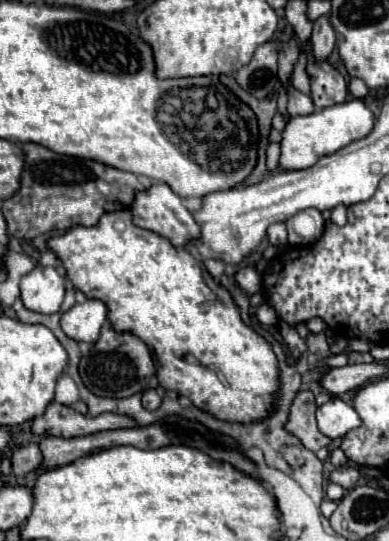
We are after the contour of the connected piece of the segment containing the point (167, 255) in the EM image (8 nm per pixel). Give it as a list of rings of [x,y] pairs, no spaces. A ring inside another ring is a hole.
[[[129,209],[105,213],[93,227],[71,227],[67,233],[51,237],[47,247],[63,263],[75,289],[87,299],[99,299],[107,305],[107,319],[117,333],[133,333],[149,345],[159,363],[157,379],[161,387],[189,397],[195,407],[223,421],[255,421],[255,417],[267,413],[267,405],[279,389],[277,357],[271,345],[241,321],[231,295],[215,285],[209,275],[203,277],[203,263],[193,251],[177,249],[165,237],[139,229],[133,225]],[[207,365],[215,365],[219,375],[211,373]]]

